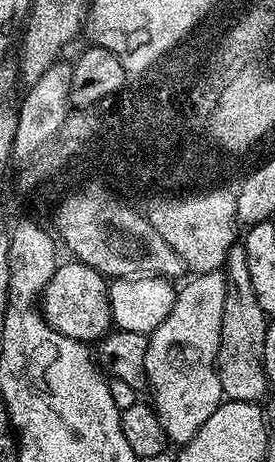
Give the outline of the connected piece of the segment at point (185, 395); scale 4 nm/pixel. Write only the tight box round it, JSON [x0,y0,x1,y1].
[143,270,227,444]

